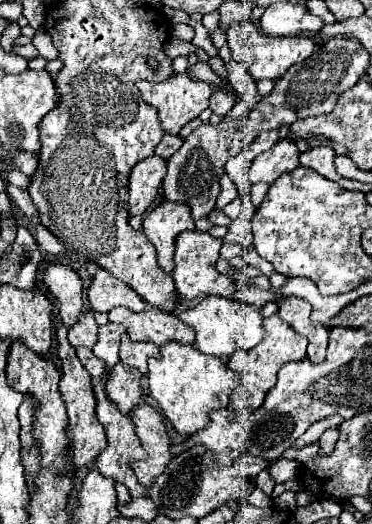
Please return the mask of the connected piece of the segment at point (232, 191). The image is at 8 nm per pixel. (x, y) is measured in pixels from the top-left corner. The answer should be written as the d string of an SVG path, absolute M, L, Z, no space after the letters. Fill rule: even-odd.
M224 174L224 176L220 178L220 186L222 186L222 190L220 190L218 200L216 200L216 208L218 208L218 210L222 210L230 200L234 200L234 198L238 196L236 184L234 184L234 180L232 180L228 174Z

